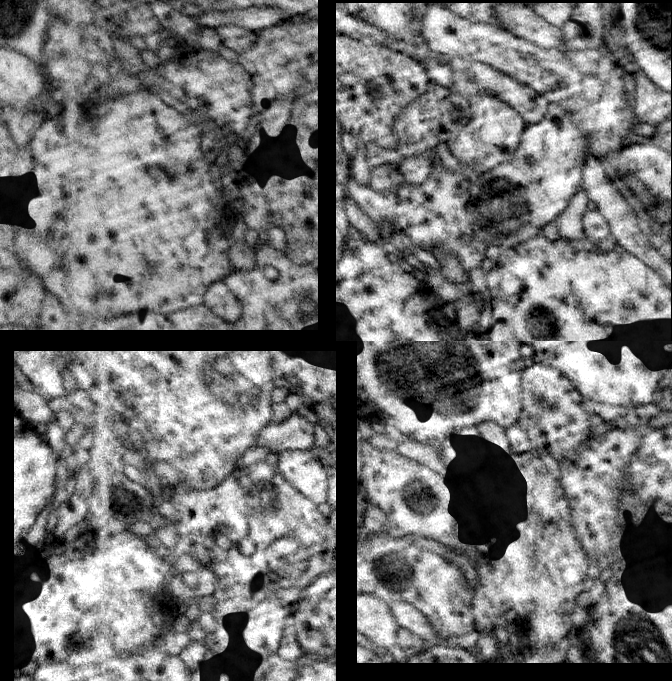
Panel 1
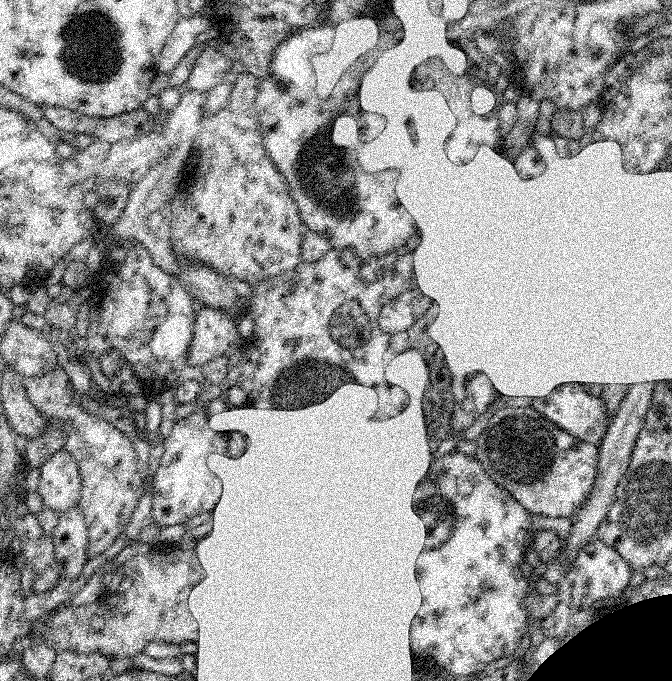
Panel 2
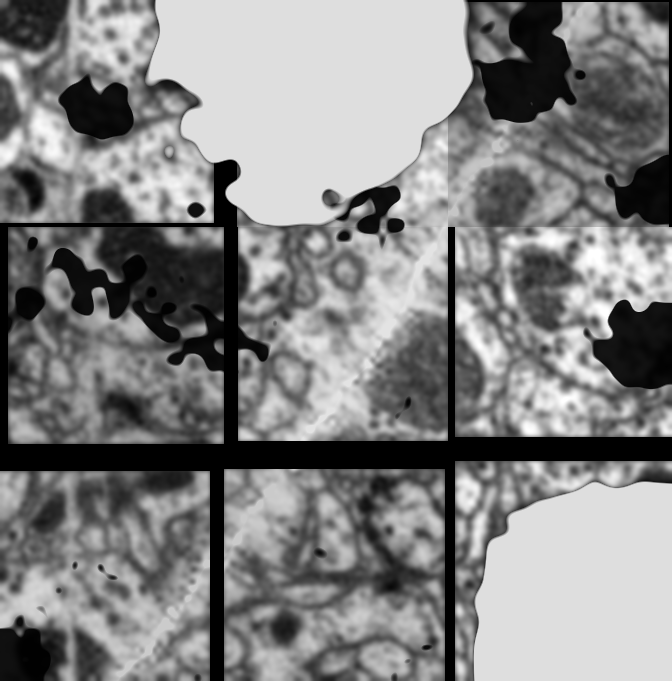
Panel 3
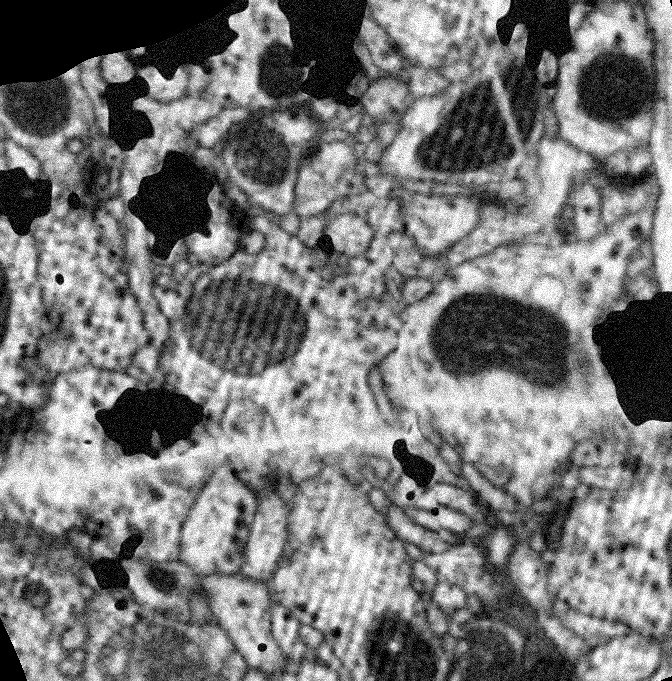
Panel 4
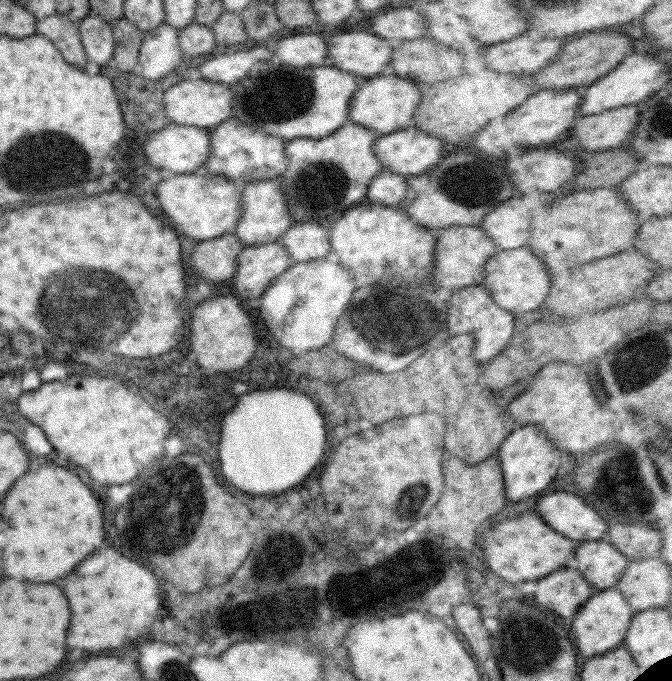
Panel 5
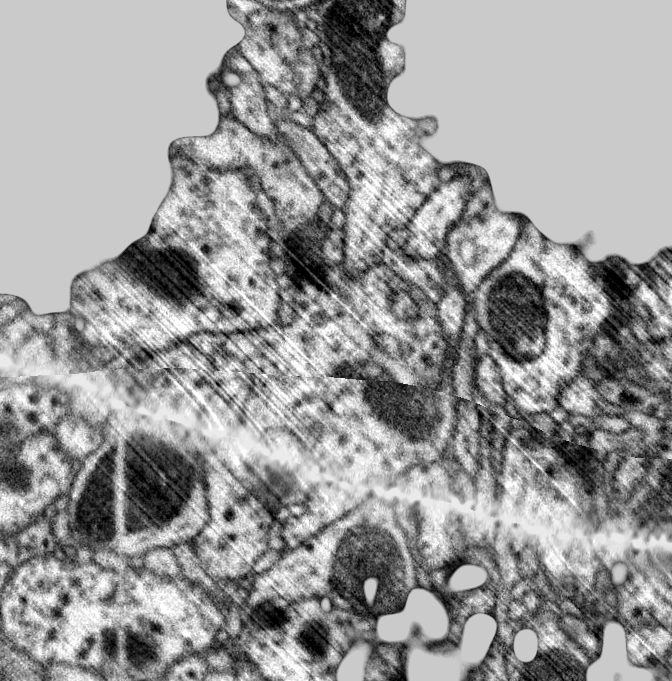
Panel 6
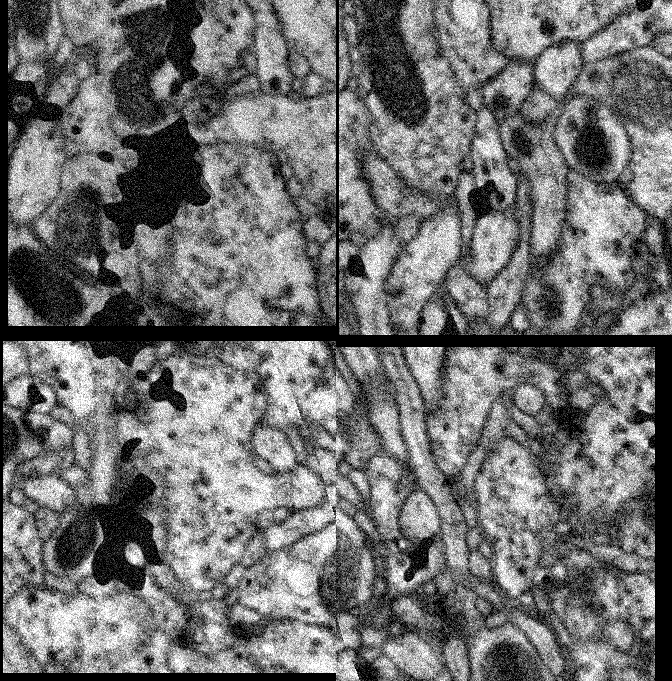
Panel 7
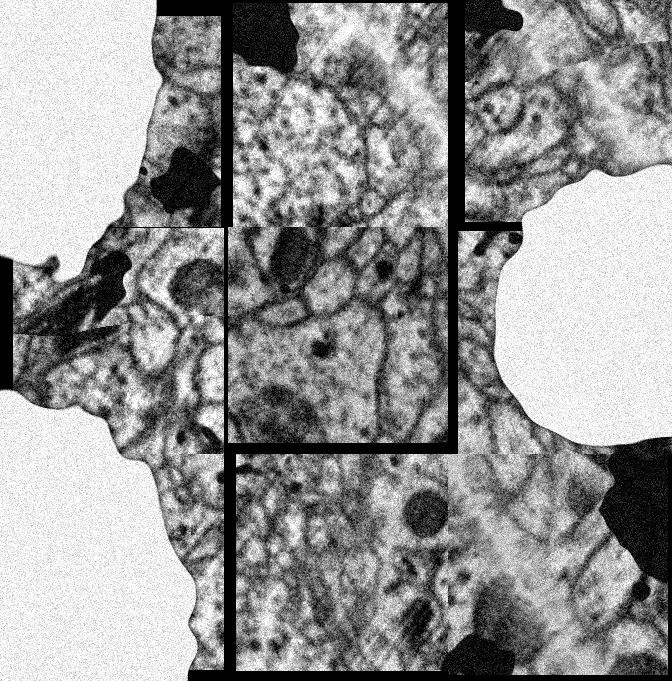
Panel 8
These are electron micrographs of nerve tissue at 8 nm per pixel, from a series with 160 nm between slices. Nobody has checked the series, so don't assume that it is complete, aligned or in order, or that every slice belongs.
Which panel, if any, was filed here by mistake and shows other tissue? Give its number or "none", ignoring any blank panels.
5

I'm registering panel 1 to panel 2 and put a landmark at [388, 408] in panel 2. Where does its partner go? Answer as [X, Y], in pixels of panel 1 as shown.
[416, 319]

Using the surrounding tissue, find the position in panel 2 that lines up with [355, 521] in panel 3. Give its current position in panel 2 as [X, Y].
[179, 418]

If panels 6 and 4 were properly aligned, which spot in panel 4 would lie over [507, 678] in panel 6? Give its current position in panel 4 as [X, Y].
[81, 92]

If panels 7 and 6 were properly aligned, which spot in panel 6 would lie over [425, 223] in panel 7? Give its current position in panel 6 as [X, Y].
[401, 242]

